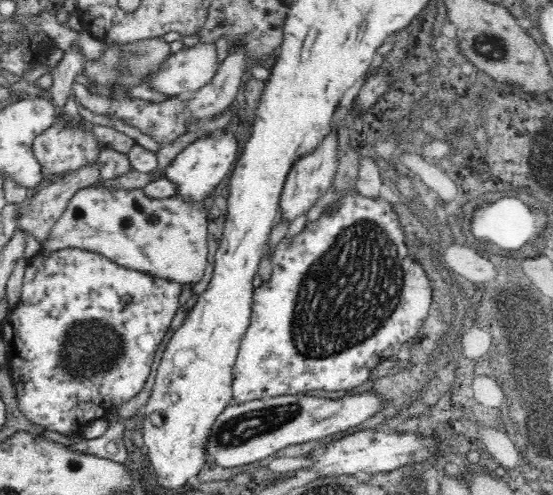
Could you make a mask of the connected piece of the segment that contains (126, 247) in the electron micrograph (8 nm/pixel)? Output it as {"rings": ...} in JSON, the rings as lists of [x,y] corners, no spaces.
{"rings":[[[93,182],[73,192],[67,210],[53,226],[41,252],[87,250],[121,268],[149,274],[179,286],[195,286],[203,280],[209,254],[209,220],[205,200],[175,194],[171,198],[149,198],[143,188],[123,190]]]}

